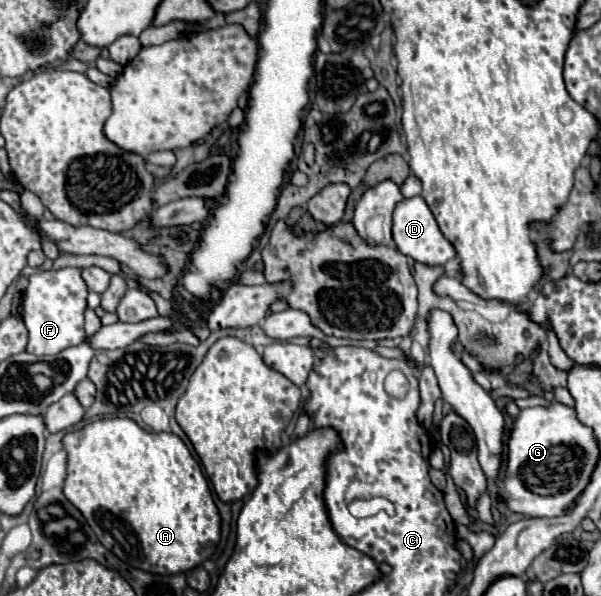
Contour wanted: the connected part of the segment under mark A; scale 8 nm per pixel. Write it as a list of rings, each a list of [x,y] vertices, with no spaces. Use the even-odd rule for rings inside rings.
[[[105,418],[63,436],[67,452],[65,498],[83,514],[99,542],[119,560],[153,574],[189,572],[207,560],[219,542],[221,518],[201,466],[173,432],[147,432],[131,418]]]

